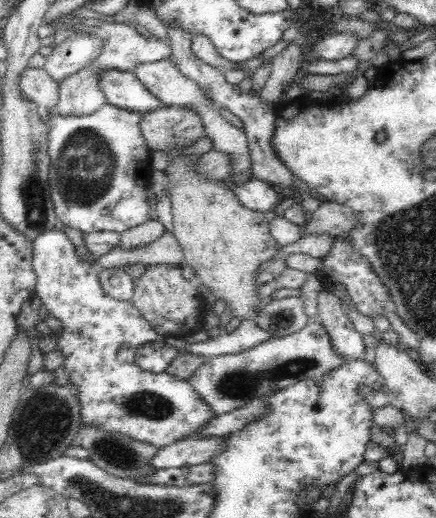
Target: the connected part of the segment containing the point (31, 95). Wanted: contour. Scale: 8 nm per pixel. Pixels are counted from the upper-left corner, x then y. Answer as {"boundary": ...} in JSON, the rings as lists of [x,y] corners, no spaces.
{"boundary":[[[44,68],[22,70],[18,83],[22,94],[36,103],[42,114],[51,109],[56,111],[59,102],[59,84],[46,73]]]}

